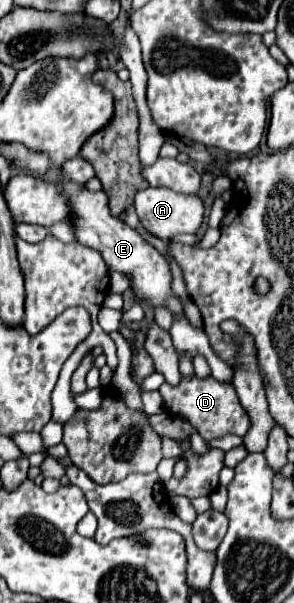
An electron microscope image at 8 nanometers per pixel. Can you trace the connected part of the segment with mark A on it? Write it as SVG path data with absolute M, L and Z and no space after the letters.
M146 188L140 190L134 198L134 208L140 218L140 224L156 238L160 240L170 240L178 234L194 234L204 220L204 204L198 196L190 194L180 194L170 188Z

